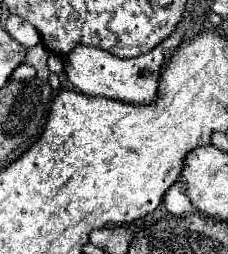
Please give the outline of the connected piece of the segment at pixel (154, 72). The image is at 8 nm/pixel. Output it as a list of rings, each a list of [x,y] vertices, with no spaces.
[[[170,35],[166,41],[162,41],[158,47],[154,47],[150,53],[140,55],[136,59],[120,59],[114,57],[102,49],[90,49],[84,45],[78,45],[68,57],[66,57],[66,73],[70,83],[84,91],[86,95],[100,95],[106,99],[116,99],[122,103],[142,105],[154,101],[158,97],[158,81],[164,65],[164,49],[178,47],[182,35]]]

